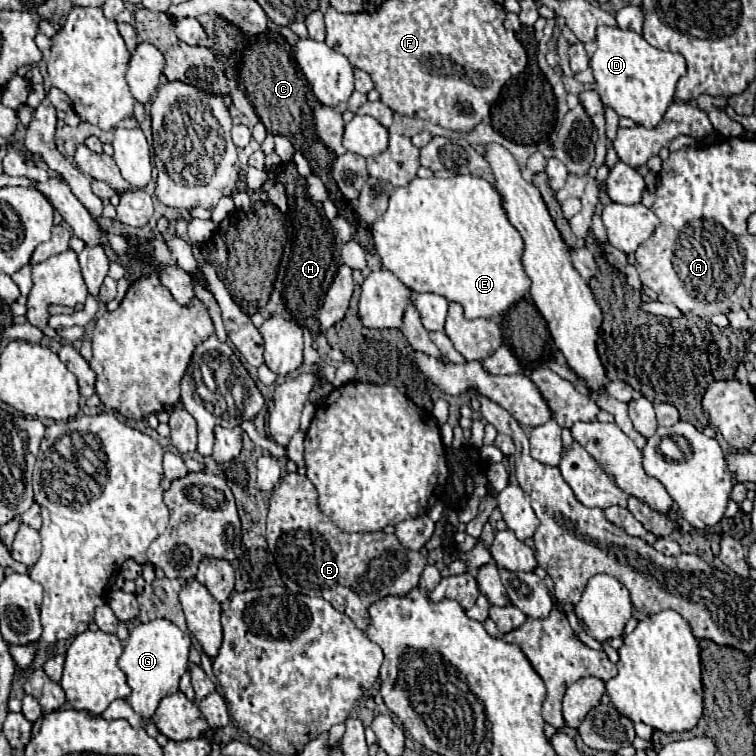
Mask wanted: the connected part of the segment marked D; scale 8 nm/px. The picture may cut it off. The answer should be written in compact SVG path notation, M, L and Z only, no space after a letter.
M600 27L596 31L596 45L598 49L590 59L590 69L602 103L638 125L656 127L674 101L678 79L686 73L684 57L680 53L656 49L642 35L620 27Z

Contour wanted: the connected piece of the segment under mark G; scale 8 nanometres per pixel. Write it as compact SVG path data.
M164 619L140 623L130 631L118 663L120 669L128 675L128 685L132 689L126 701L144 721L152 719L158 703L166 695L178 693L178 681L188 669L188 649L190 649L190 635Z

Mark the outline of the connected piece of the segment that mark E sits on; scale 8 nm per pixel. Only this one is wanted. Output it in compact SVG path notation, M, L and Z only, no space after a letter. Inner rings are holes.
M454 175L448 179L412 179L406 187L398 187L392 193L384 217L372 225L372 237L382 265L392 271L408 289L416 293L436 293L448 301L460 303L466 319L488 319L502 315L530 289L530 279L520 263L524 251L522 237L508 221L496 187L482 177Z

